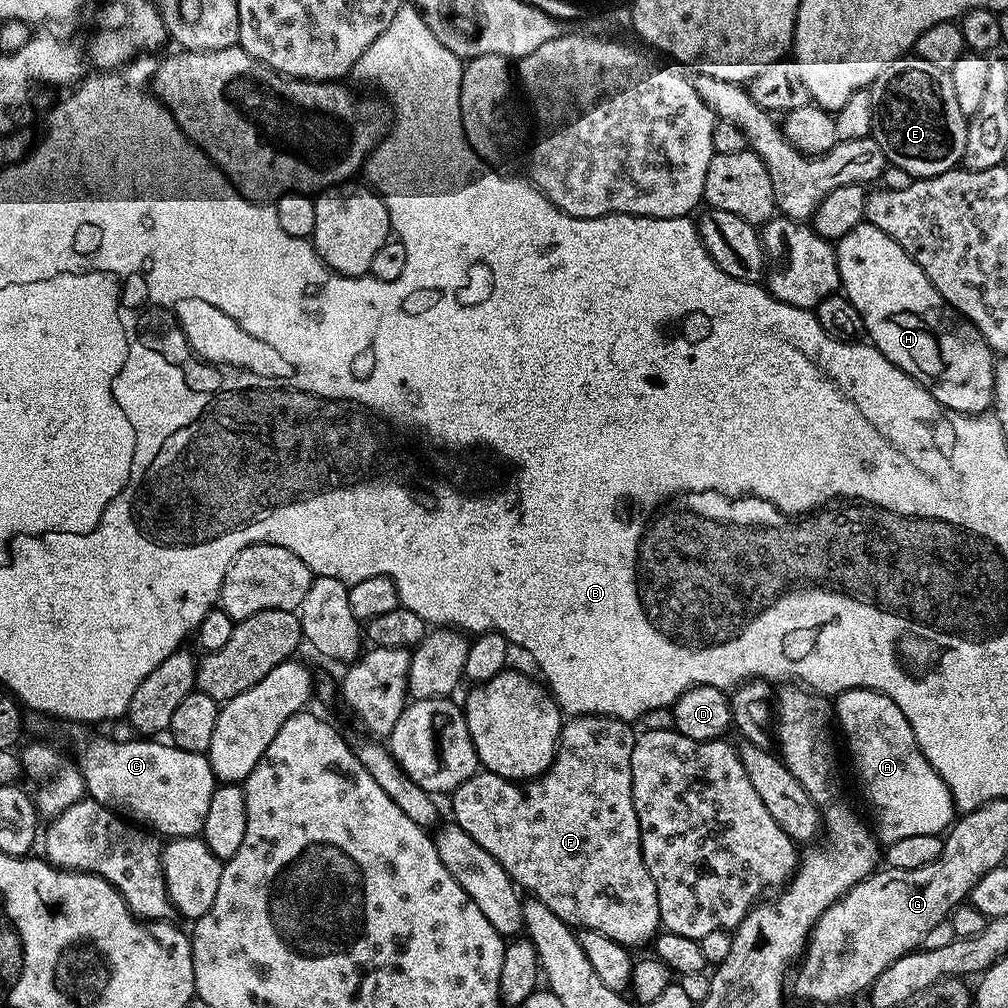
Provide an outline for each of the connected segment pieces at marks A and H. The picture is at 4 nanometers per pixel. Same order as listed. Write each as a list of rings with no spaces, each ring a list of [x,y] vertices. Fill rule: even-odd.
[[[851,688],[839,693],[834,700],[834,720],[844,731],[856,776],[864,787],[864,796],[876,819],[874,835],[881,845],[910,838],[913,834],[941,835],[957,815],[946,782],[930,766],[914,738],[906,714],[894,706],[884,692],[872,688]]]
[[[867,222],[859,224],[854,230],[850,230],[850,234],[846,234],[838,241],[835,249],[838,270],[840,271],[840,288],[843,295],[847,296],[850,302],[854,302],[854,307],[857,308],[858,314],[862,314],[864,330],[872,347],[877,348],[894,366],[898,366],[898,370],[902,370],[910,378],[918,381],[942,406],[946,406],[955,412],[966,412],[969,414],[987,413],[994,404],[996,360],[994,359],[992,348],[984,341],[980,331],[969,320],[963,319],[959,312],[954,311],[942,298],[942,294],[938,294],[938,290],[926,278],[922,266],[918,266],[918,262],[914,262],[910,258],[910,254],[906,254],[906,250],[902,250],[902,246],[898,246],[898,242],[894,242],[894,238],[890,238],[890,234],[882,234],[882,230],[878,230],[878,226]]]

